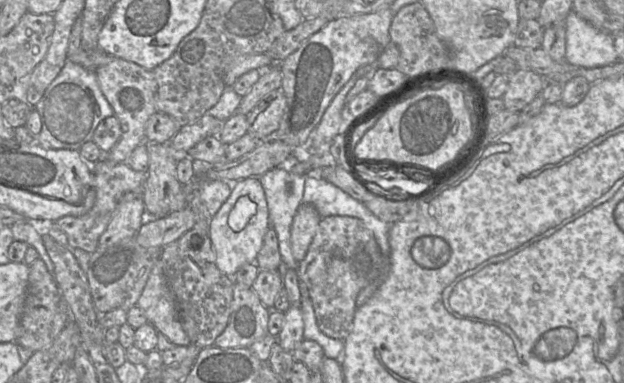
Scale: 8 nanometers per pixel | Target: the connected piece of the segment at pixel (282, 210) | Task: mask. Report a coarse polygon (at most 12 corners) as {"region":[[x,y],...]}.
{"region":[[288,166],[258,177],[282,261],[296,270],[290,230],[305,177]]}

